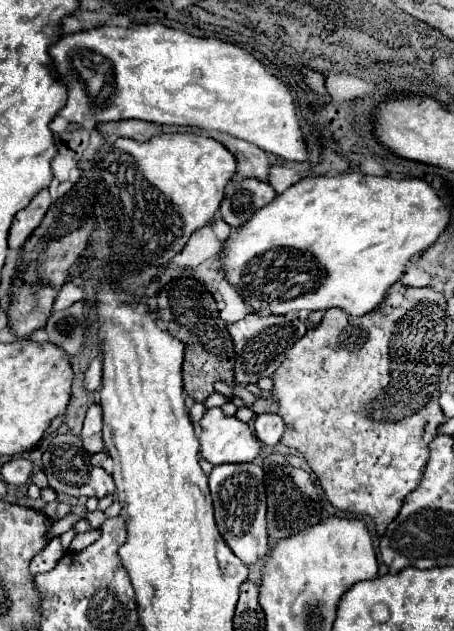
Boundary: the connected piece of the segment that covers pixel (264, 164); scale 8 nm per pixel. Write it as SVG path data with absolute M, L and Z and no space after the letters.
M216 132L212 134L220 144L224 144L236 158L238 166L236 166L236 174L242 176L242 178L258 178L258 180L268 180L268 168L270 168L270 156L260 150L258 146L246 142L246 140L240 140L240 138L234 138L230 134L222 134L222 132Z

